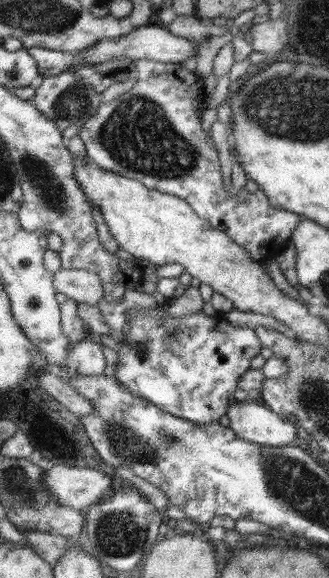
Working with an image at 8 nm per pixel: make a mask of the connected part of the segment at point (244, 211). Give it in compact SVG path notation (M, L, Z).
M112 58L102 63L92 63L92 65L78 63L76 67L72 67L72 69L70 69L70 73L76 74L76 76L80 76L82 79L87 79L92 86L92 90L96 94L100 94L100 92L104 91L108 86L110 86L110 84L112 85L115 82L123 83L125 80L134 81L132 88L122 93L117 98L114 98L114 102L112 102L112 112L110 112L110 114L102 114L102 116L100 116L100 110L96 109L96 116L92 115L92 118L96 118L100 124L86 124L86 122L83 122L81 125L78 136L84 145L85 154L88 160L96 164L95 166L97 168L103 169L107 172L112 172L116 175L126 176L126 178L131 178L132 180L137 180L140 184L143 184L150 190L164 192L164 194L170 194L181 198L184 202L188 203L188 206L190 206L194 213L196 213L196 216L208 221L208 225L210 225L210 227L225 232L225 235L230 237L234 243L242 245L242 248L246 249L246 251L250 253L250 259L254 261L260 262L262 260L266 260L267 258L274 257L286 248L286 244L290 241L290 234L292 234L292 230L296 228L297 222L301 221L302 216L297 215L294 212L279 209L278 207L272 207L272 205L268 203L268 199L266 198L266 195L264 195L264 191L262 191L262 189L257 189L256 191L250 193L248 193L248 190L244 188L238 189L234 192L234 197L230 196L230 194L224 190L224 186L222 186L222 174L220 173L220 163L218 163L218 153L216 153L217 149L214 147L214 139L219 137L218 132L216 132L215 136L210 137L200 127L202 126L200 123L200 112L202 112L204 106L204 90L202 89L202 78L196 76L196 73L192 70L188 70L188 68L183 66L181 63L159 63L148 59L127 58Z

